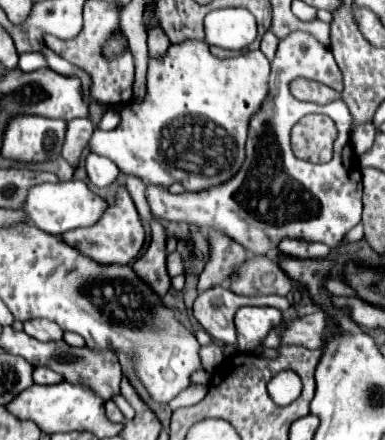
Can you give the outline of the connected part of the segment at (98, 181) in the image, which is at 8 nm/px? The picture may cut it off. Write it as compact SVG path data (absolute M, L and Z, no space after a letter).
M91 153L87 155L85 165L87 165L87 177L89 177L89 181L95 187L99 187L99 189L109 187L111 183L115 183L117 177L119 177L119 173L121 173L115 167L115 163L111 163L111 159L103 159L103 157L91 155Z

